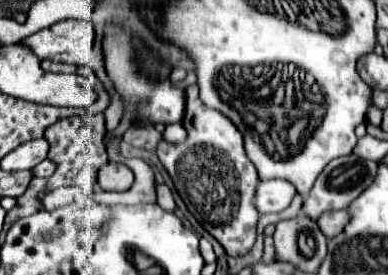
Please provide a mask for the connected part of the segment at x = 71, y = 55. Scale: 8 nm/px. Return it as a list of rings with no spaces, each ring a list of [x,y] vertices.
[[[67,19],[27,37],[23,43],[31,47],[39,59],[89,65],[95,43],[95,27],[91,21]]]

